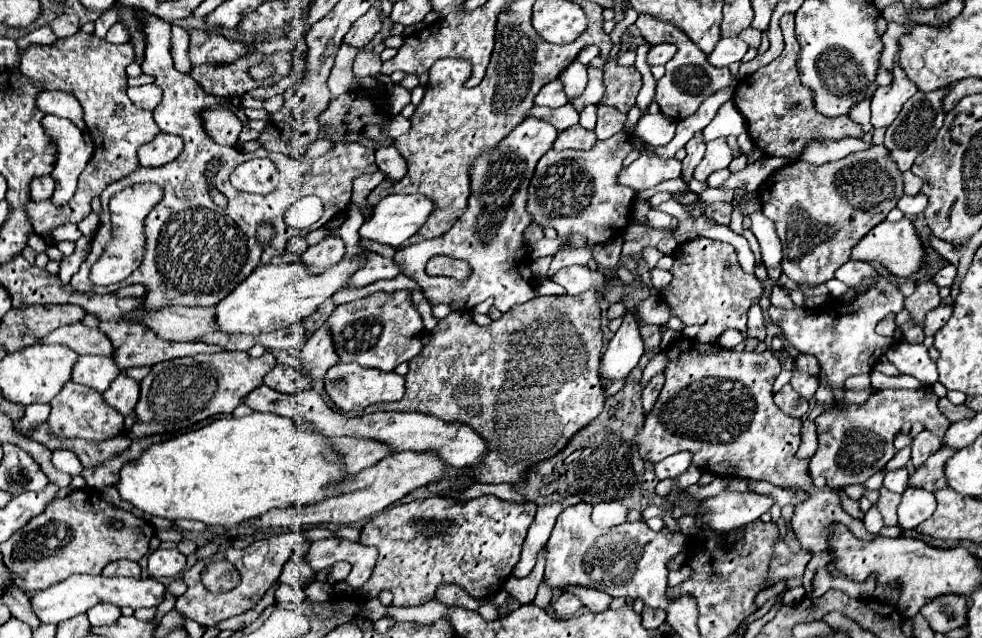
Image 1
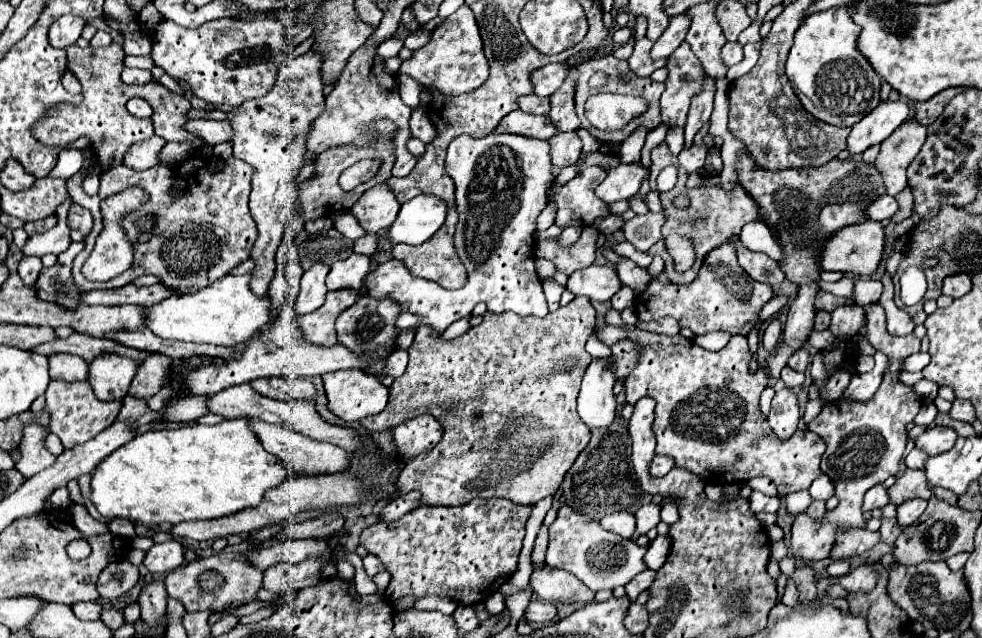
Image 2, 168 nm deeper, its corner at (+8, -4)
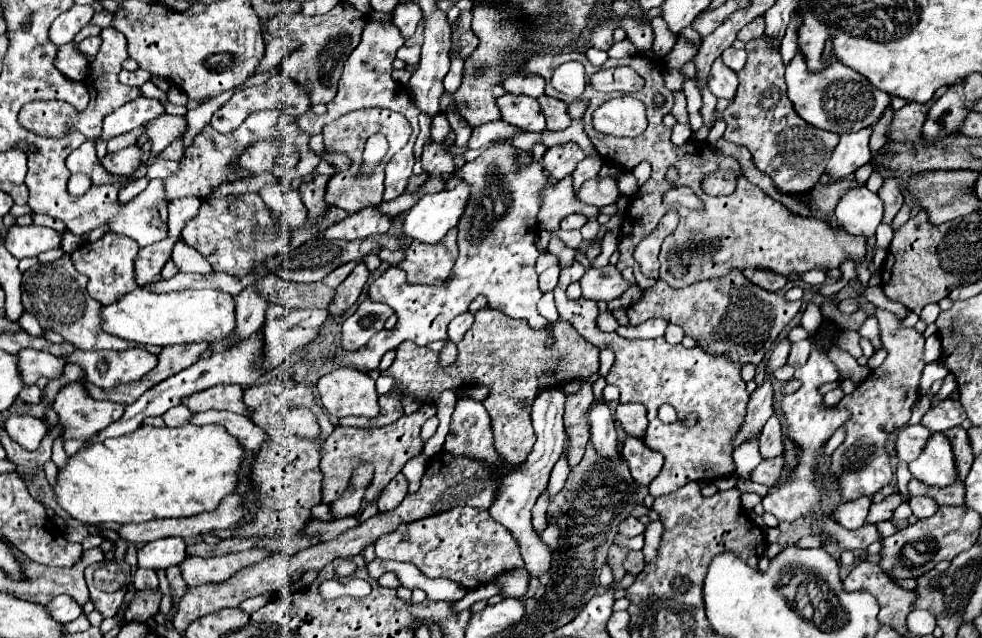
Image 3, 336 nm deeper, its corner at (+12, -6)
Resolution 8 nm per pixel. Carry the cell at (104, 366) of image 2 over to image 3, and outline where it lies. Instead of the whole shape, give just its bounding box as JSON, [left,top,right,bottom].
[66,347,158,389]

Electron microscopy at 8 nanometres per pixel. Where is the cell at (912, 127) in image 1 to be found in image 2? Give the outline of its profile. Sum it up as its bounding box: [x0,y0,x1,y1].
[876,119,926,195]

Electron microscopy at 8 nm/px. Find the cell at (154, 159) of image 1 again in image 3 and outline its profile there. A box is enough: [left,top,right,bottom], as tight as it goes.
[102,145,144,175]

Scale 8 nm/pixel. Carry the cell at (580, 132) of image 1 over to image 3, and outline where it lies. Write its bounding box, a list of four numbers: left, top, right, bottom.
[542,141,584,179]

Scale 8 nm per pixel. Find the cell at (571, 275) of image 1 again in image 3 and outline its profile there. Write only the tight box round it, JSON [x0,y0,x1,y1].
[580,264,632,301]

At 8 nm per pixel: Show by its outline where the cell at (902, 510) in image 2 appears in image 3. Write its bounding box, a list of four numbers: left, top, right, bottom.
[908,497,938,519]

